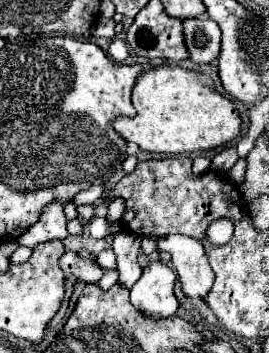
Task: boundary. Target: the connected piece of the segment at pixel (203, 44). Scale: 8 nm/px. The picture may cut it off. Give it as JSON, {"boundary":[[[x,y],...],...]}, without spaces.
{"boundary":[[[209,17],[185,19],[183,35],[185,35],[185,45],[189,49],[189,59],[193,63],[209,65],[213,59],[219,57],[221,29],[213,19],[209,19]]]}

